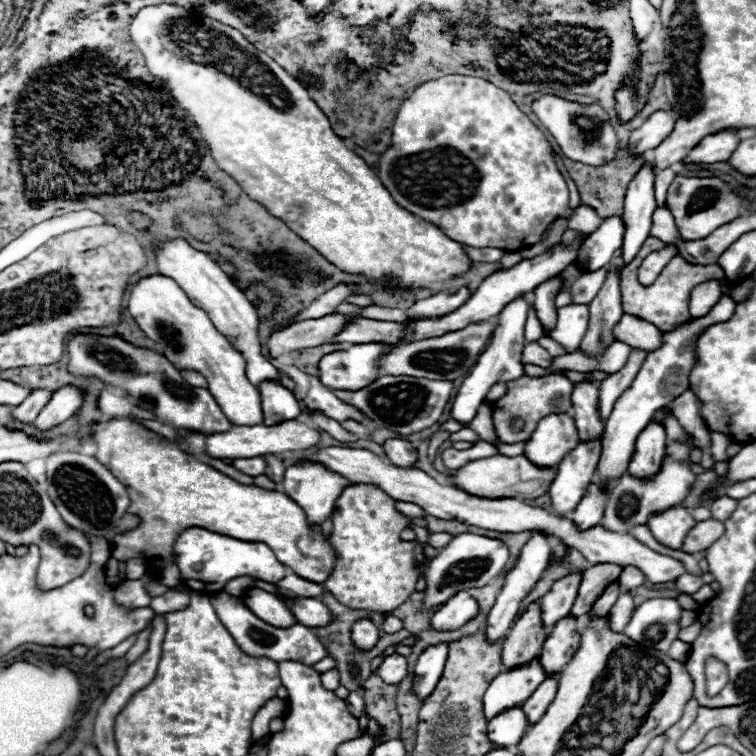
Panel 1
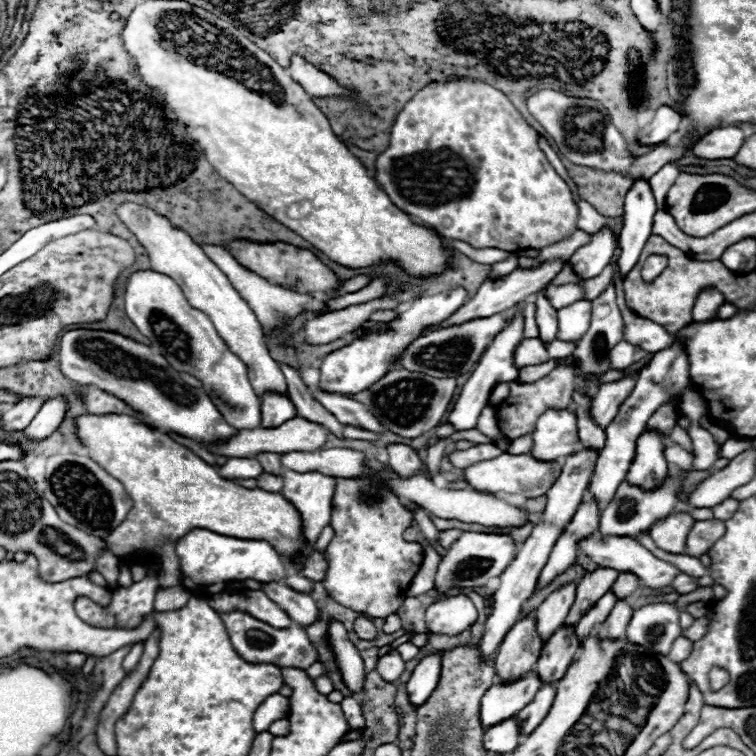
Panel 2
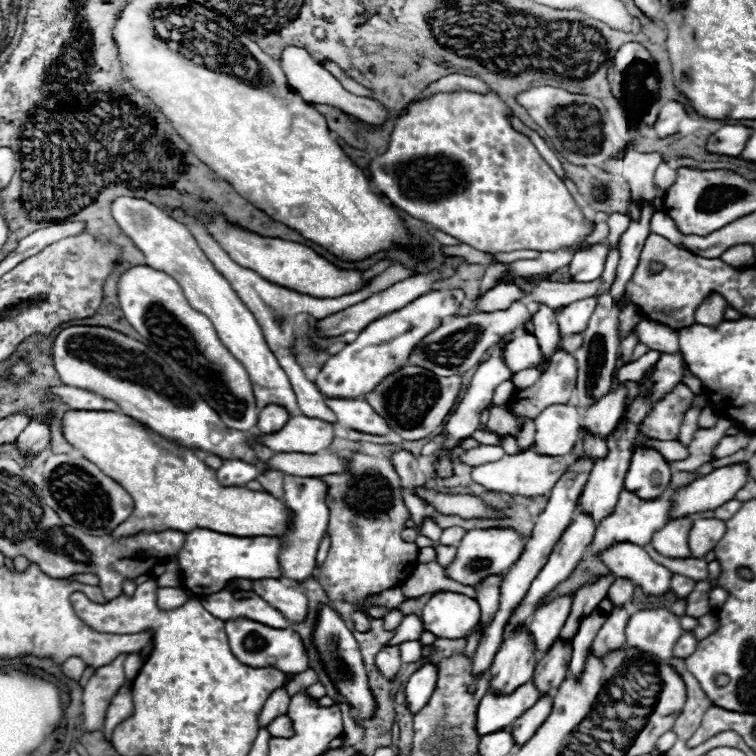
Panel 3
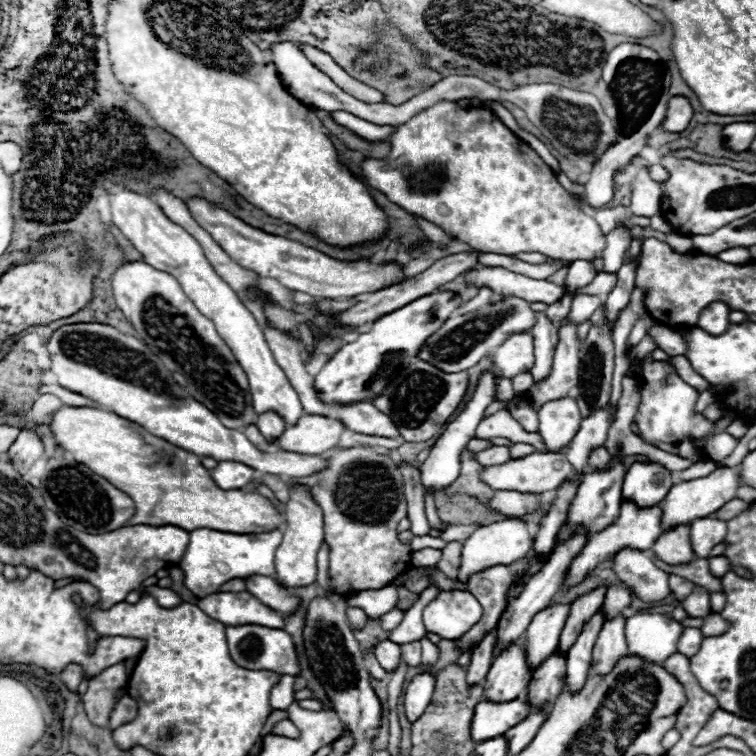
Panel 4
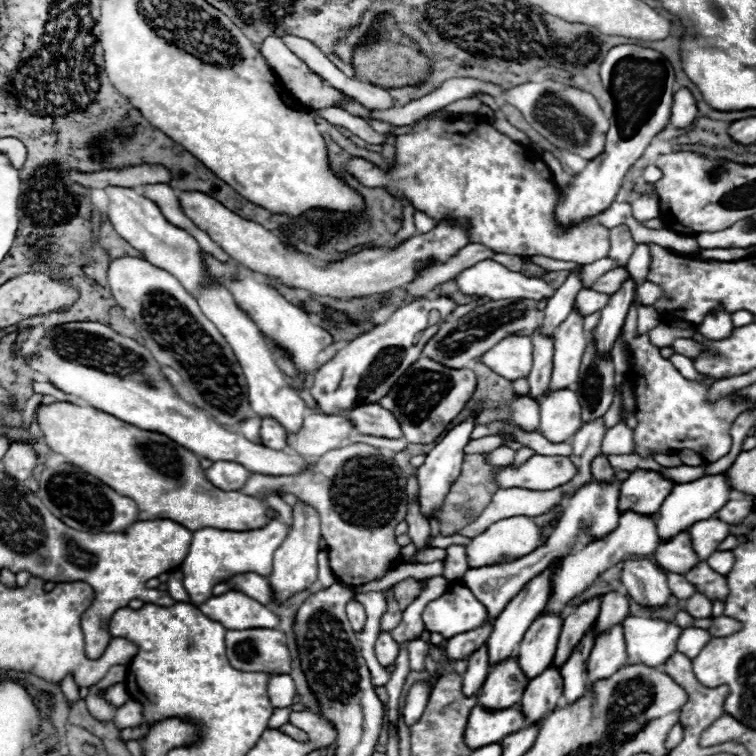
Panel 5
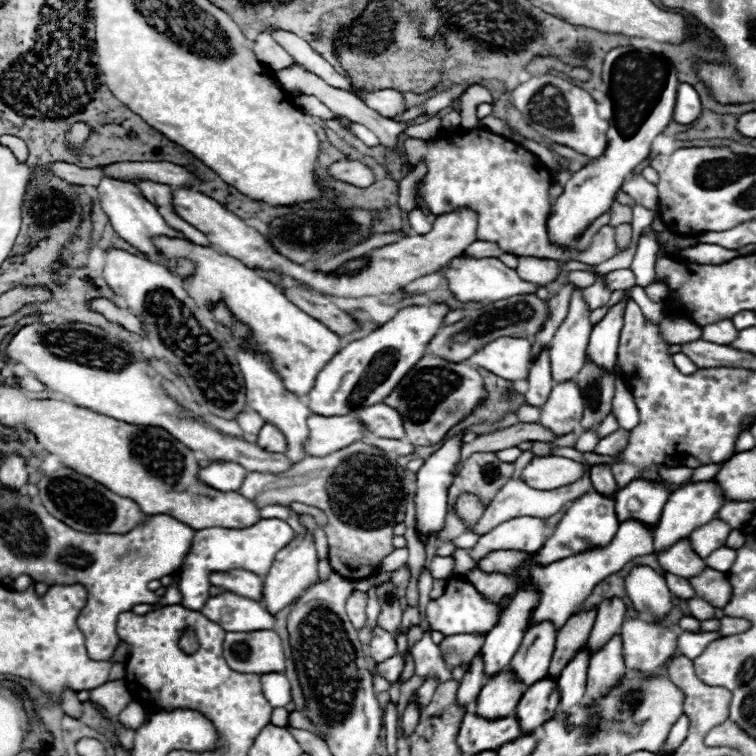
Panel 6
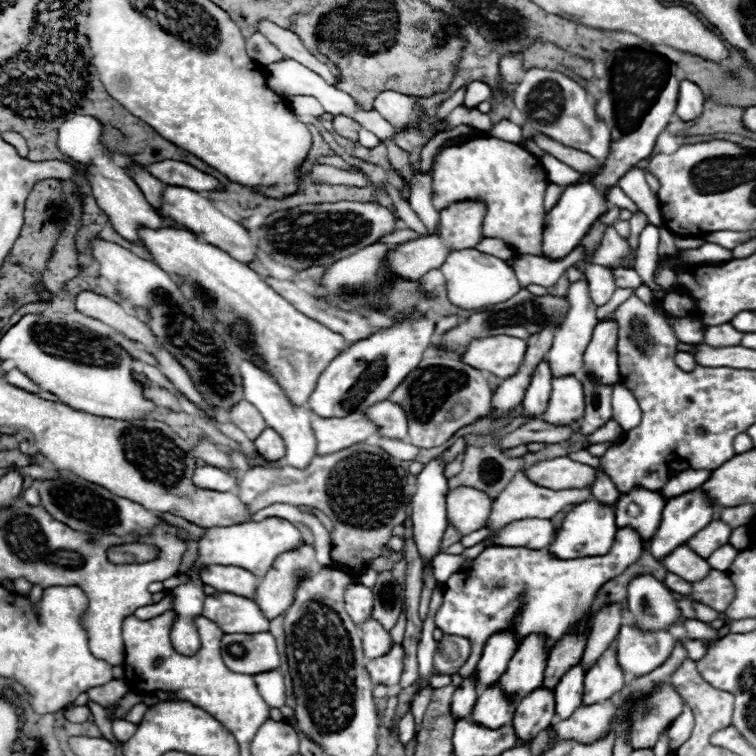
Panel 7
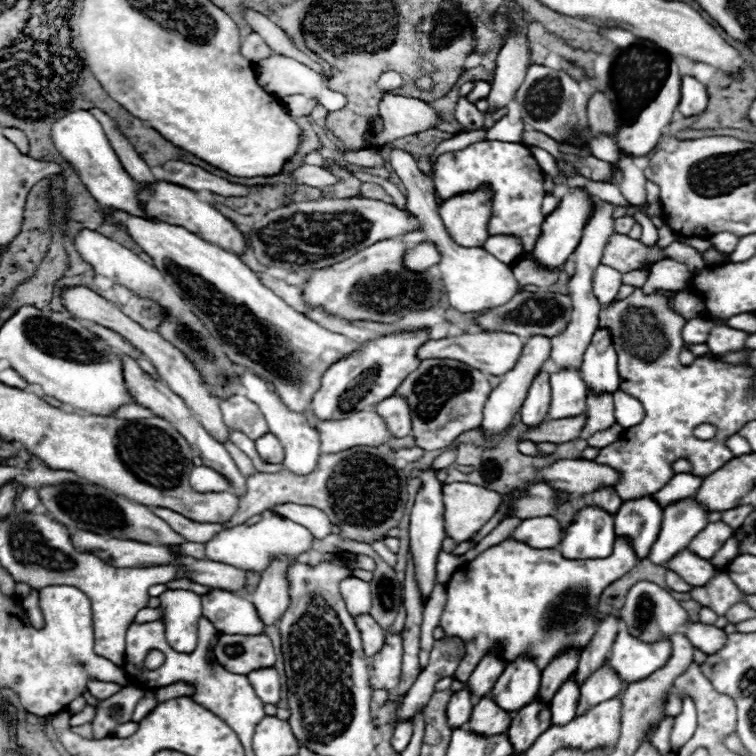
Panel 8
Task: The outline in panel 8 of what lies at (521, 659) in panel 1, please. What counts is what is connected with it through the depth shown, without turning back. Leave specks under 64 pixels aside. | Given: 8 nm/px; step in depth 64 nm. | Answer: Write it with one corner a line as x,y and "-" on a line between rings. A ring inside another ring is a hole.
484,696
484,700
480,700
472,708
468,728
470,728
470,732
476,732
476,734
496,736
496,734
504,734
508,730
510,720
512,720
512,716
508,712
496,708
496,704
492,704
492,698

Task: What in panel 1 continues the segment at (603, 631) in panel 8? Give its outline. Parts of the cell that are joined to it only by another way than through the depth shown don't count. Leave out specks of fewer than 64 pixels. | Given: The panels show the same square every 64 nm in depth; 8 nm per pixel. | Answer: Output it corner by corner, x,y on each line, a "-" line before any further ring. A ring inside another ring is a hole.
624,568
622,574
618,576
618,586
620,586
622,592
632,592
644,582
646,582
644,574
638,568

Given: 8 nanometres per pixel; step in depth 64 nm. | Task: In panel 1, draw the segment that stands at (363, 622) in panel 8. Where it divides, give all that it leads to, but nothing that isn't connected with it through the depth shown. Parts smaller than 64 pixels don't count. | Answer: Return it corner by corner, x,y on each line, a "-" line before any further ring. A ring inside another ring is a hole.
394,652
384,658
384,662
378,666
376,674
388,684
398,684
408,674
408,662
404,656

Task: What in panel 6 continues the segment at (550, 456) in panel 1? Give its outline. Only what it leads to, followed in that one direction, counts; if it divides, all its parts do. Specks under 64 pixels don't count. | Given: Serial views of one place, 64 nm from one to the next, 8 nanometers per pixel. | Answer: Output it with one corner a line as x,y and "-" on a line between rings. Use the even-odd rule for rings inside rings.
574,382
554,384
546,404
540,410
540,424
552,428
556,436
566,436
580,428
584,400

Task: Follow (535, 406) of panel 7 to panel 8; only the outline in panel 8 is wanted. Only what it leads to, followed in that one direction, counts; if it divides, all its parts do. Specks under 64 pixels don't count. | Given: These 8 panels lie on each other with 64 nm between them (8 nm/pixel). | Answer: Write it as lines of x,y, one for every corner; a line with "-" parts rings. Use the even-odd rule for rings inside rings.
540,370
536,374
536,380
532,382
532,386
528,388
528,396
522,404
520,416
522,422
530,428
530,426
538,426
548,418
548,410
550,410
550,382
548,382
548,372

